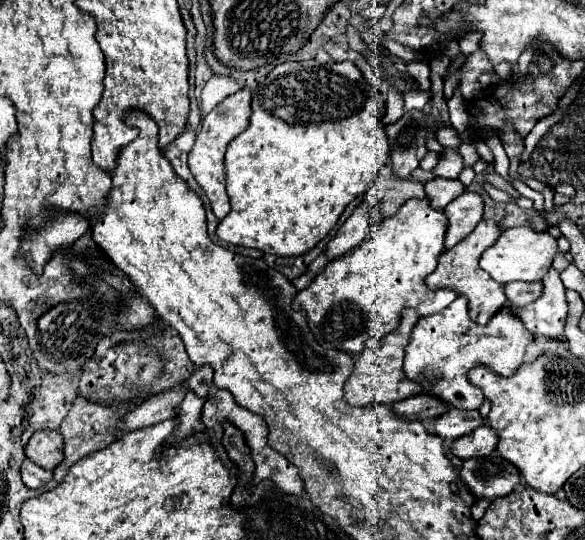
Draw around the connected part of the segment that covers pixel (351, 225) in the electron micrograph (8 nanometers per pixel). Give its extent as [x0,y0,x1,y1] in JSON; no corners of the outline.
[324,203,370,261]

